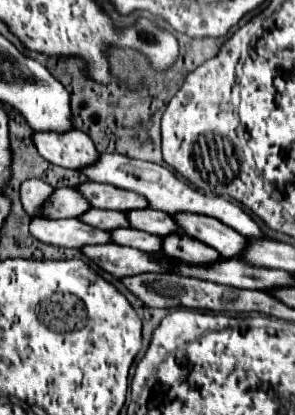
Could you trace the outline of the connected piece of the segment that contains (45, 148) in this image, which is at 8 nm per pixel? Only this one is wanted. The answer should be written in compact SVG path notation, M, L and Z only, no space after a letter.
M32 130L32 142L48 162L62 168L78 170L98 158L94 142L82 130L68 130L66 134Z

